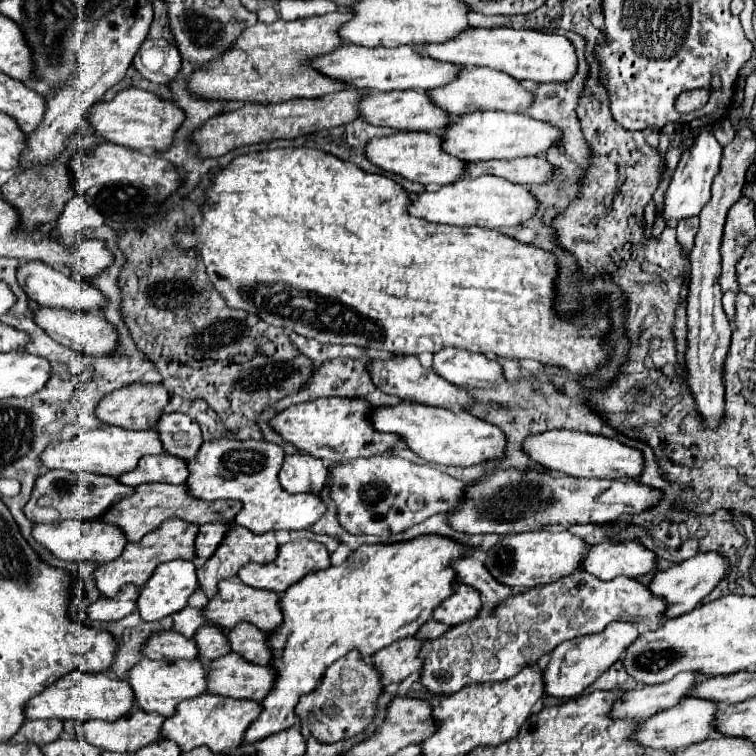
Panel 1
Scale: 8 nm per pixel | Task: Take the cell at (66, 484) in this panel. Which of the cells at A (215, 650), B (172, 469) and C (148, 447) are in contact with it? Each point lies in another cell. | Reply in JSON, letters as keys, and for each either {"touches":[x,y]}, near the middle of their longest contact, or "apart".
{"A":"apart","B":{"touches":[124,484]},"C":{"touches":[80,471]}}

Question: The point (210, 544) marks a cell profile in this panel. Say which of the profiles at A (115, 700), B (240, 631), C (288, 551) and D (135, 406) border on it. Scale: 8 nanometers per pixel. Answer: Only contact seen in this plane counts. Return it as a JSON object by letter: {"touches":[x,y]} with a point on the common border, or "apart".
{"A":"apart","B":"apart","C":"apart","D":"apart"}

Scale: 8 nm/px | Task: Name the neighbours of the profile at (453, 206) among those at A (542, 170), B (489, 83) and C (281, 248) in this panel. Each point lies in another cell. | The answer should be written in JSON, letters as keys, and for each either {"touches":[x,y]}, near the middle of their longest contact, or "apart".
{"A":{"touches":[500,177]},"B":"apart","C":{"touches":[444,223]}}

